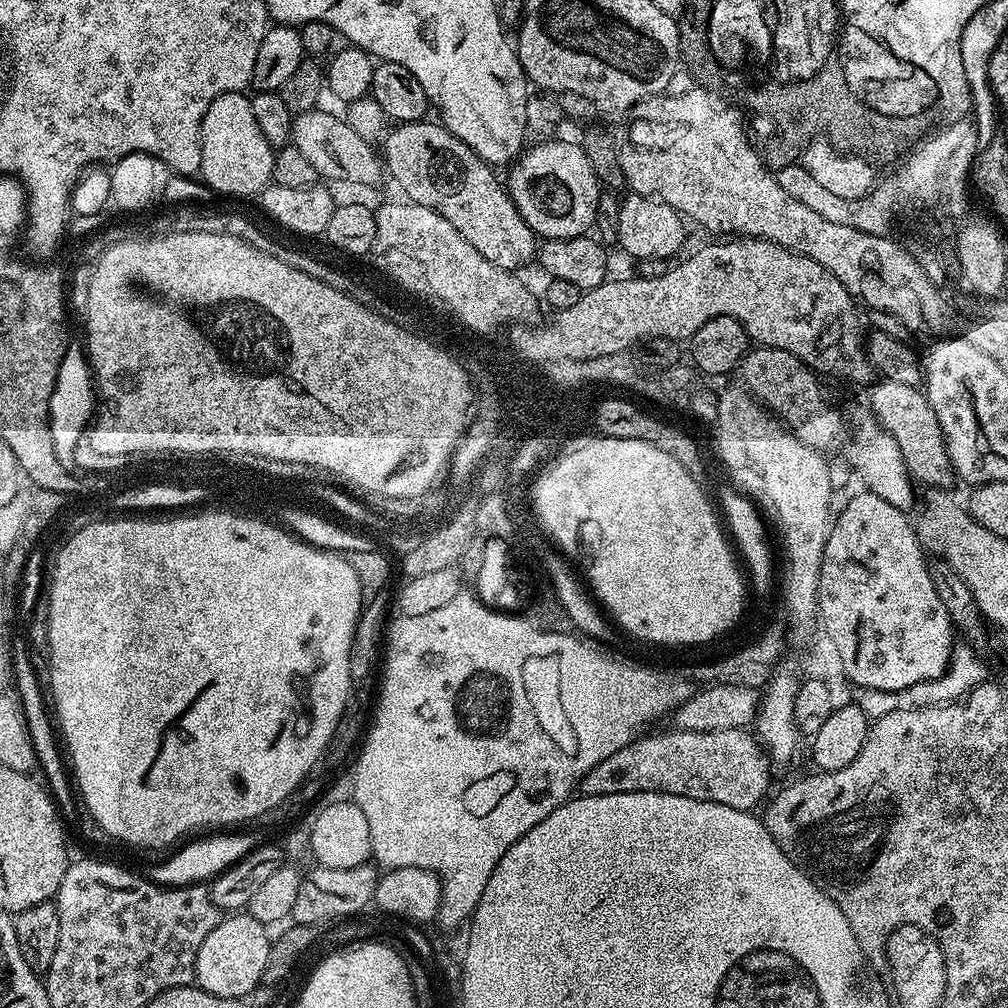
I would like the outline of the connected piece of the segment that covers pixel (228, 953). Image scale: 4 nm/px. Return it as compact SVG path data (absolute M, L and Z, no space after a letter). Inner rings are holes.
M228 914L221 919L196 955L195 987L206 990L218 998L239 1000L248 998L261 984L262 972L270 955L273 941L268 936L269 929L262 922L247 914Z

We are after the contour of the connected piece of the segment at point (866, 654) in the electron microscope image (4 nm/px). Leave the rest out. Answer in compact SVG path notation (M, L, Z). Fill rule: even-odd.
M860 490L857 496L849 498L841 512L839 509L824 547L820 596L824 601L828 638L835 659L836 656L840 659L845 674L860 690L873 688L904 694L918 682L937 680L952 662L954 621L932 580L929 557L916 536L913 521L904 516L907 516L905 509L890 506L878 494Z

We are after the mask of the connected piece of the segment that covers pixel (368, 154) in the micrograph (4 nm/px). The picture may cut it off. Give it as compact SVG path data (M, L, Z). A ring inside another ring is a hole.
M313 110L310 112L301 112L293 119L292 122L292 138L291 143L296 145L298 150L302 152L303 157L311 166L314 166L317 177L328 180L345 180L348 184L376 184L380 180L380 172L382 176L381 159L372 153L372 146L369 141L362 138L362 134L358 134L358 130L351 128L347 119L335 116L332 112L320 112L321 110Z

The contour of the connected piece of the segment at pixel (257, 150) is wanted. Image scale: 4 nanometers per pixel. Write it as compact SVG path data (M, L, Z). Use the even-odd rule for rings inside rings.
M227 92L210 104L210 110L202 120L200 131L200 145L202 146L202 162L199 175L213 193L224 196L252 196L264 191L273 183L272 168L275 166L274 150L266 138L262 138L262 130L258 130L258 122L254 122L252 101L244 92Z

